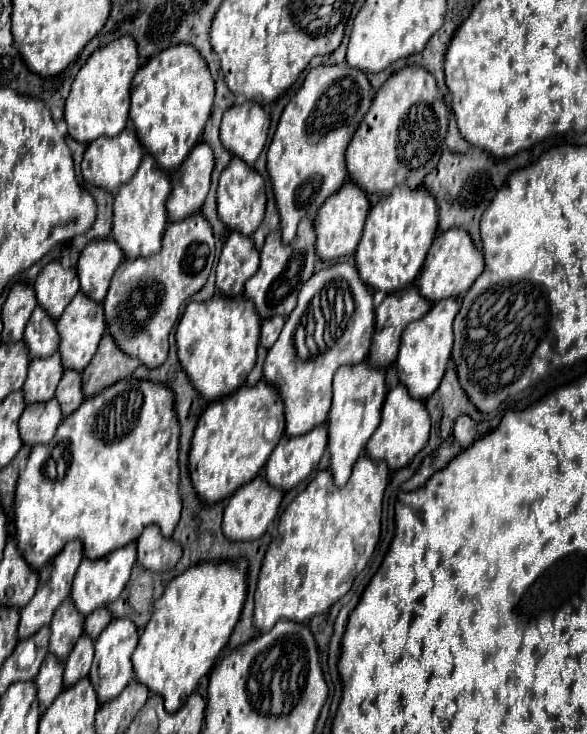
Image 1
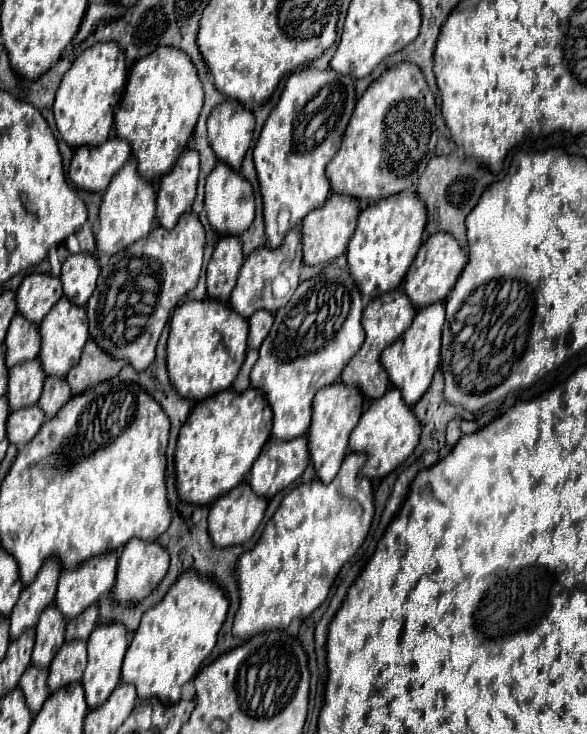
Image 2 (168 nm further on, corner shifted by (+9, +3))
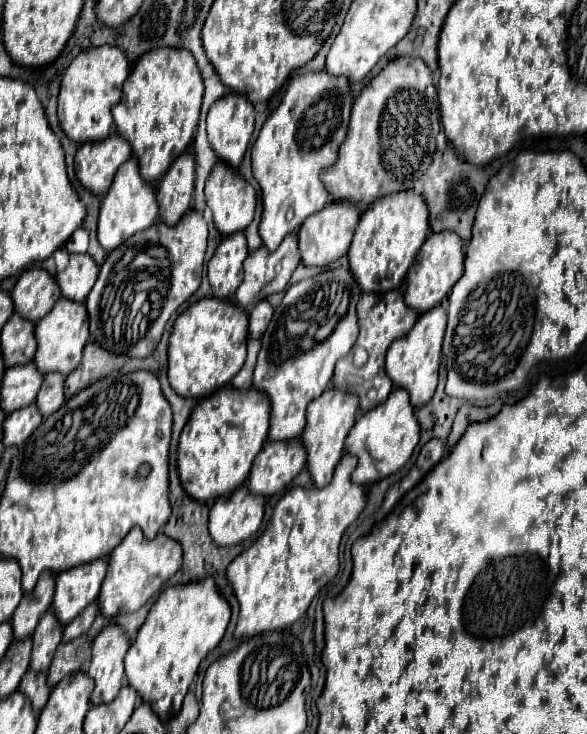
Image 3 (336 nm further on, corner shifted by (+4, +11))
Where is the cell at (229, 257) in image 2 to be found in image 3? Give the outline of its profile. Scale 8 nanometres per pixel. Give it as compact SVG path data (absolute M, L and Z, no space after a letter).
M244 233L228 235L208 263L208 279L216 299L230 301L242 283L242 263L248 255Z

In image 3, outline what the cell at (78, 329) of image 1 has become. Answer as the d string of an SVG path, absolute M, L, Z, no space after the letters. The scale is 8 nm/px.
M60 299L54 305L54 309L36 323L34 335L36 335L36 343L38 343L38 349L34 355L34 365L38 367L38 371L40 373L62 373L66 377L68 373L72 373L78 367L78 363L82 359L82 349L88 341L88 313L86 313L84 303Z

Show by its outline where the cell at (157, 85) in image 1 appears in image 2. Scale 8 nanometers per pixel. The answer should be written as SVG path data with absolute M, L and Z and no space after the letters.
M161 47L136 61L129 69L125 95L115 113L115 131L129 141L147 181L169 173L173 161L187 149L203 107L203 85L189 55L177 47Z

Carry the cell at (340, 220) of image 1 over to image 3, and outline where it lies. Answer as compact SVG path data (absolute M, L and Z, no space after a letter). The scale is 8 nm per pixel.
M332 201L322 211L306 217L306 221L302 223L300 233L298 233L302 263L306 267L324 267L336 259L340 259L342 255L346 255L358 219L360 219L360 213L356 209L356 205L350 205L348 201Z

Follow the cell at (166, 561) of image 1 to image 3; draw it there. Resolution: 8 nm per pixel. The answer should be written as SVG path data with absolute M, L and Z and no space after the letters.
M132 527L128 535L120 541L120 545L108 557L108 573L104 577L98 605L102 615L116 617L118 613L132 613L138 611L160 587L182 567L182 545L158 533L152 541L142 535L140 527Z

